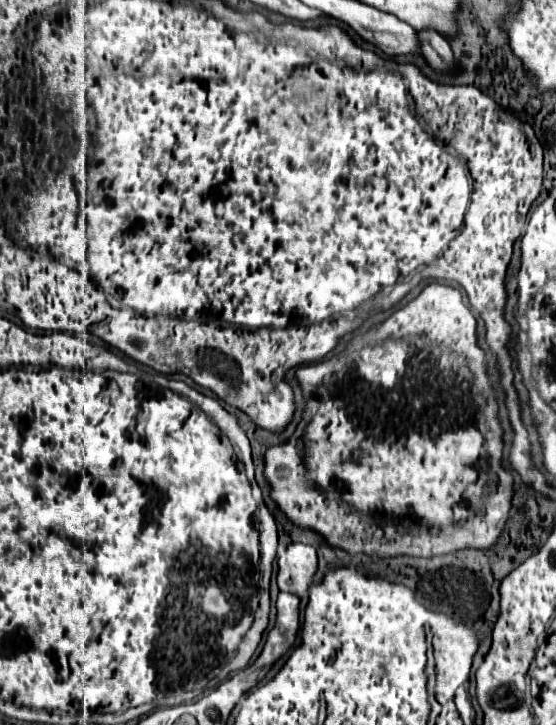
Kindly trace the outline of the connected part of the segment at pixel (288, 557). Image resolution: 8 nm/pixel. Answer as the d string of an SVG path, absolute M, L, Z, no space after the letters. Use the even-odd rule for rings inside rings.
M293 543L279 557L277 583L281 591L305 597L317 573L317 553L311 545Z

